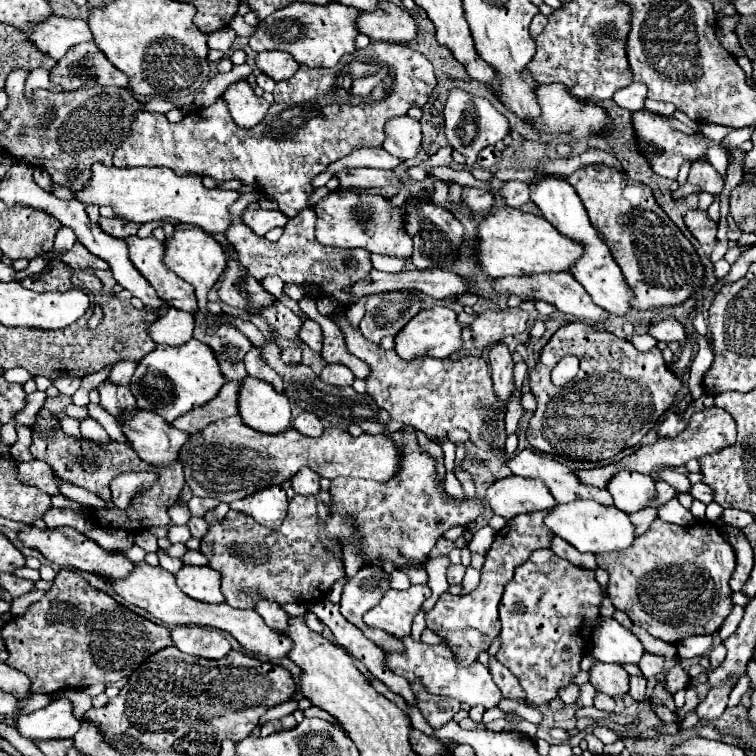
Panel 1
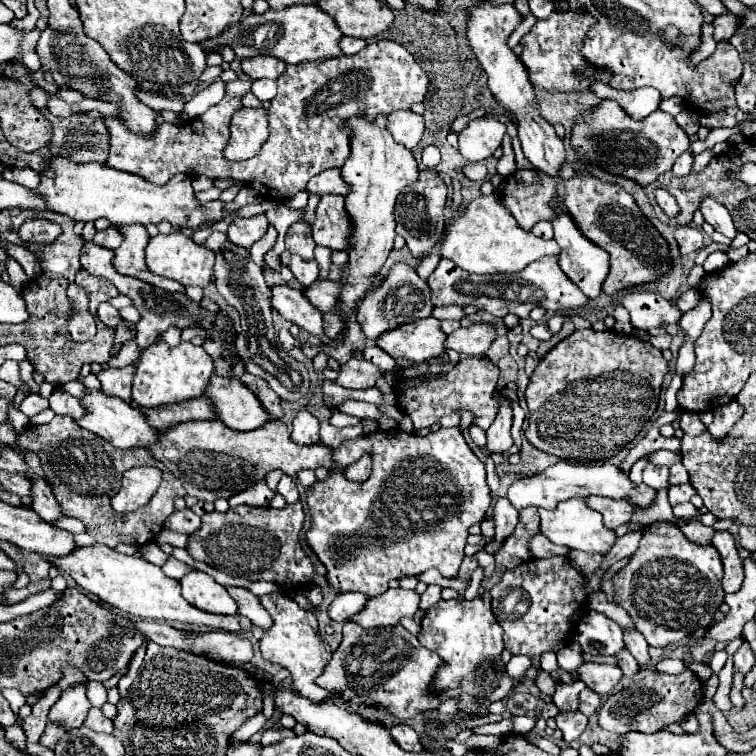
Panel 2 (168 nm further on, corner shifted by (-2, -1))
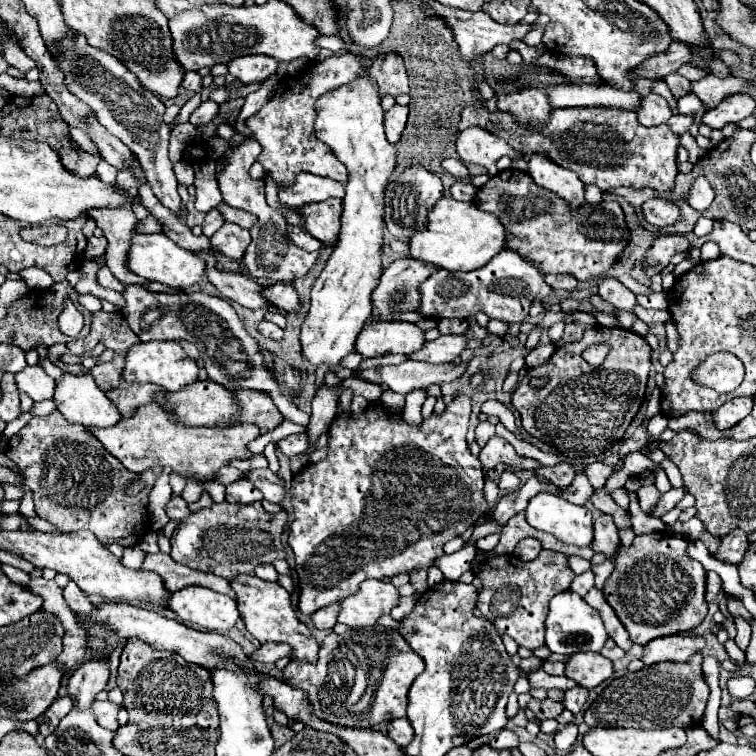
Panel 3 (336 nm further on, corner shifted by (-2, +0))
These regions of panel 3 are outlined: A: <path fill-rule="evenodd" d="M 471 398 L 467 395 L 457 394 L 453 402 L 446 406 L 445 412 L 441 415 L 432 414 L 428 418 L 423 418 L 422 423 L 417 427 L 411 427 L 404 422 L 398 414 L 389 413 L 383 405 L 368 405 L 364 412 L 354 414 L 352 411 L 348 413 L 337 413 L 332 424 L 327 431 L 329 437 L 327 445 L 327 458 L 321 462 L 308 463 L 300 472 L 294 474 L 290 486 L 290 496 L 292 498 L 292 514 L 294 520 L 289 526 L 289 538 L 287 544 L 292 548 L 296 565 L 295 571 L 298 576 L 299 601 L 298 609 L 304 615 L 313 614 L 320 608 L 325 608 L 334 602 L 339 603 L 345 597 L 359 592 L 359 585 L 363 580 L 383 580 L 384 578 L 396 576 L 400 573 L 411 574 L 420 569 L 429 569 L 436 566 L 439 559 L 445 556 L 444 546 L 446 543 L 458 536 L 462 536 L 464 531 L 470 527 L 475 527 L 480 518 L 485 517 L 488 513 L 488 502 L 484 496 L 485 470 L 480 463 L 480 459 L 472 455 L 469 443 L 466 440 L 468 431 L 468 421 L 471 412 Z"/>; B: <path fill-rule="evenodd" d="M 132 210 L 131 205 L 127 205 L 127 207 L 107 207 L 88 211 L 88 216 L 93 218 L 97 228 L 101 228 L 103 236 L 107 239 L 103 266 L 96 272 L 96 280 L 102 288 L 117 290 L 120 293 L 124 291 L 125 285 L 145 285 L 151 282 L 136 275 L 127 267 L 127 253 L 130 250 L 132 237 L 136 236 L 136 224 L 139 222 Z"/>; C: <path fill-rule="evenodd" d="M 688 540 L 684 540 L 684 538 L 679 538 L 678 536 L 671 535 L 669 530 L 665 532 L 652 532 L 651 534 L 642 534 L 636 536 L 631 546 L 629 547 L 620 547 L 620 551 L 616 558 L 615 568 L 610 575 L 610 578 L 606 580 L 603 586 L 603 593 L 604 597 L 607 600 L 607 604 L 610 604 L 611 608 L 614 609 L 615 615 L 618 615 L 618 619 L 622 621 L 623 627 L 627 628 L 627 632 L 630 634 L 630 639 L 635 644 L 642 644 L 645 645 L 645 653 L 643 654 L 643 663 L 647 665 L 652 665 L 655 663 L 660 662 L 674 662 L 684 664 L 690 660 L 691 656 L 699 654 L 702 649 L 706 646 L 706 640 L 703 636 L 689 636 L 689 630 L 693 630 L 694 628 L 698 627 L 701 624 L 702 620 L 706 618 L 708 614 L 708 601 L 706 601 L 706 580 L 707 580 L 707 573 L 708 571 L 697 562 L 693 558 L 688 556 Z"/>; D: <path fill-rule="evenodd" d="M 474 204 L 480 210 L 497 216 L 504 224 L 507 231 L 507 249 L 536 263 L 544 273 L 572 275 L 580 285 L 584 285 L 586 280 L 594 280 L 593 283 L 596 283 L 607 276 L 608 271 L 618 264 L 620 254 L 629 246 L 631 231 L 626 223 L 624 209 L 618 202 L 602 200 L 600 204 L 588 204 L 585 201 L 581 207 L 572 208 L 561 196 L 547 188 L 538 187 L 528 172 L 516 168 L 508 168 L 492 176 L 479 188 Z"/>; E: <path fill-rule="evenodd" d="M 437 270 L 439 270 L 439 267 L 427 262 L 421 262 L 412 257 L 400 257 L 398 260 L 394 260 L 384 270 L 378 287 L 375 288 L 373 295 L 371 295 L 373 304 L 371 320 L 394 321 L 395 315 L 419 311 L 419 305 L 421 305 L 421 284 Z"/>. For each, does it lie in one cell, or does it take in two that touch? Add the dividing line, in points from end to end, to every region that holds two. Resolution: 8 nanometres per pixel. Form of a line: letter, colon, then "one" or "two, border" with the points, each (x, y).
A: one
B: two, border (105, 262), (106, 267), (125, 284)
C: two, border (685, 634), (683, 632), (654, 637), (644, 644)
D: one
E: one

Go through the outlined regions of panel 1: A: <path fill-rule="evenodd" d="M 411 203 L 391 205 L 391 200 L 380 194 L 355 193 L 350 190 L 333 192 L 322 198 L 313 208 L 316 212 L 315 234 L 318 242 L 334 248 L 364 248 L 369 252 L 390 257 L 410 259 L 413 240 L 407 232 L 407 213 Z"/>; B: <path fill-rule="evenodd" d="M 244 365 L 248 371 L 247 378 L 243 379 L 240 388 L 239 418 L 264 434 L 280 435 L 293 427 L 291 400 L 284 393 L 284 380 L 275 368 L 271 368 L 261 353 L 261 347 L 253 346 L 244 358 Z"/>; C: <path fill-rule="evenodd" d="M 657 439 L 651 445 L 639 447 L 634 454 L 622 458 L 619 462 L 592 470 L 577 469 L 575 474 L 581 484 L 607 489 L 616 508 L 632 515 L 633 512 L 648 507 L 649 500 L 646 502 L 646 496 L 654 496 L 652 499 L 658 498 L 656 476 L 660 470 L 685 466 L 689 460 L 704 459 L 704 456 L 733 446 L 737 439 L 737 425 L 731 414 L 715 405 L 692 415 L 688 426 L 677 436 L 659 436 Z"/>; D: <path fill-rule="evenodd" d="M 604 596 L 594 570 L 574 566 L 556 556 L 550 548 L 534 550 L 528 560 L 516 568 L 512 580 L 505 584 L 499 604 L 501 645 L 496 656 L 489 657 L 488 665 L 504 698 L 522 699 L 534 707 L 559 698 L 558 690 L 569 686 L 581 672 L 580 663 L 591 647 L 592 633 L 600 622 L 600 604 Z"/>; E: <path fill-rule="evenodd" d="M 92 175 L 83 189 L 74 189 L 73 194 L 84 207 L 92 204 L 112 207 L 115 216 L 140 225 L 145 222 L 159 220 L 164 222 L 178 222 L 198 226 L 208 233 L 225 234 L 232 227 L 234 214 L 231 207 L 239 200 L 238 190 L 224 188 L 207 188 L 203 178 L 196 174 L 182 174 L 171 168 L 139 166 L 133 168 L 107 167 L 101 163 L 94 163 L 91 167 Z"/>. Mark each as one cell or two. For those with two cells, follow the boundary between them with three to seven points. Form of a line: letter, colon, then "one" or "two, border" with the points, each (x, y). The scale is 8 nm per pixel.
A: one
B: two, border (248, 376), (263, 379), (277, 390), (282, 391)
C: two, border (655, 476), (635, 470), (623, 470), (607, 484), (607, 488)
D: two, border (496, 656), (517, 680), (523, 691), (524, 699)
E: one

